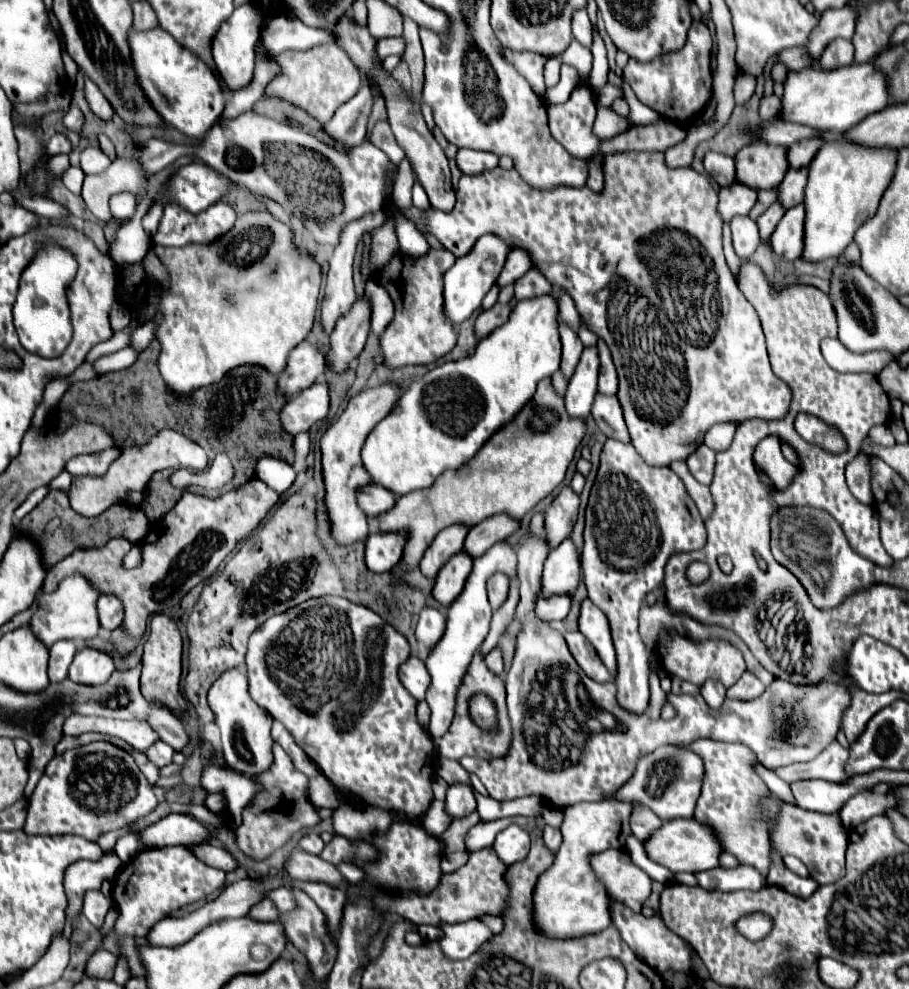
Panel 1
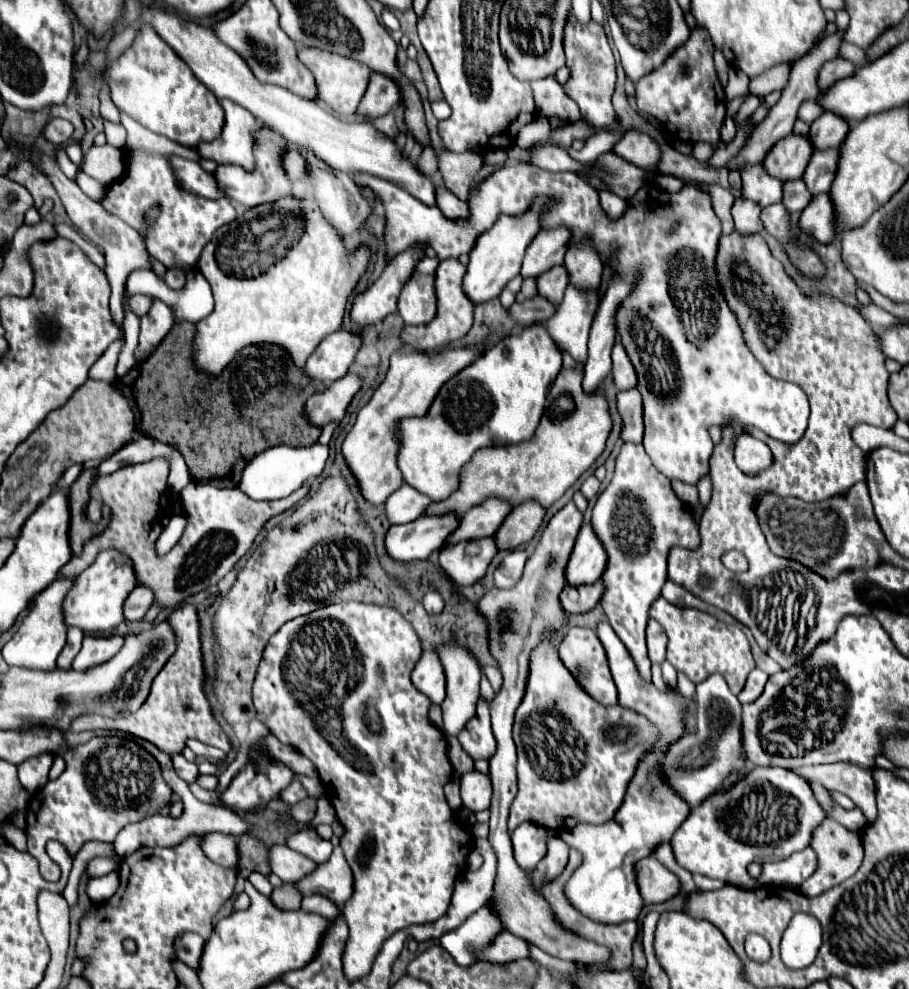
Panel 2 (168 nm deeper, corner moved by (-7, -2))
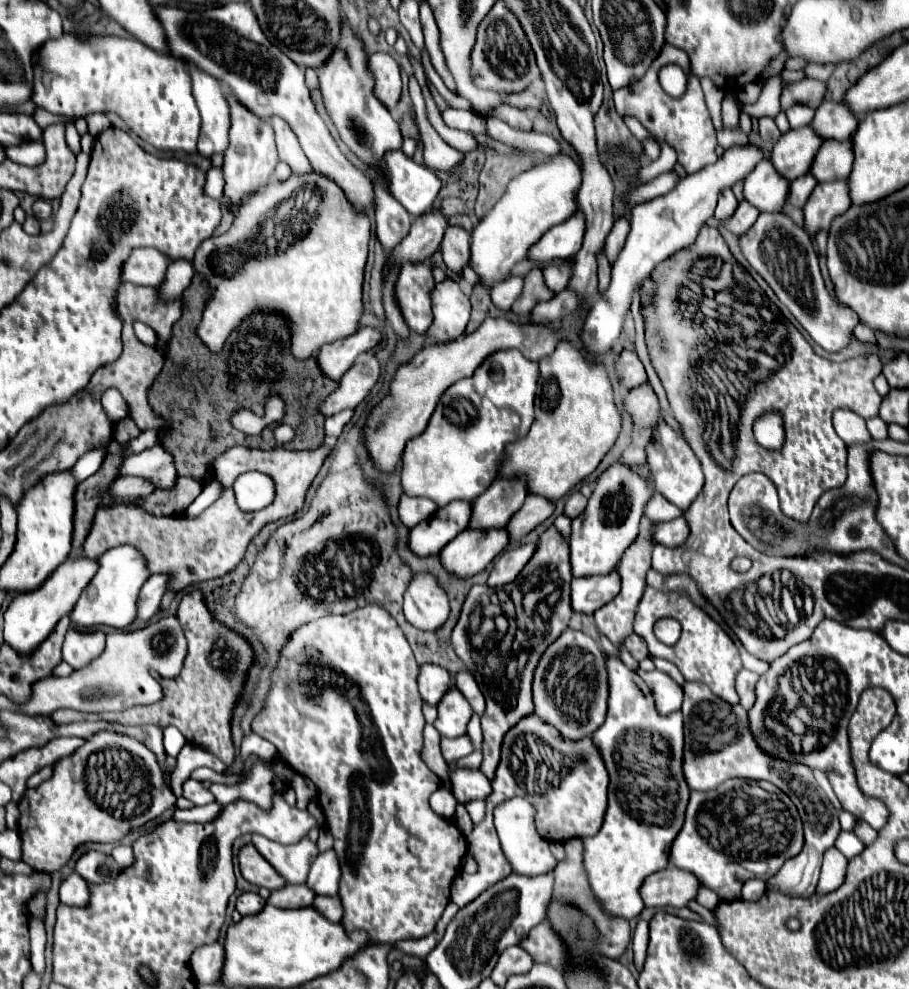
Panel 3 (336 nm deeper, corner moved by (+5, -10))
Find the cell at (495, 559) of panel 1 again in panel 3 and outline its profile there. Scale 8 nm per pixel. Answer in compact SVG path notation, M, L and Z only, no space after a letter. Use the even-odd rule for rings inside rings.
M451 688L443 696L443 700L439 702L437 708L439 708L439 716L433 722L433 726L441 732L441 736L459 738L459 736L467 734L467 724L473 716L473 710L457 688Z

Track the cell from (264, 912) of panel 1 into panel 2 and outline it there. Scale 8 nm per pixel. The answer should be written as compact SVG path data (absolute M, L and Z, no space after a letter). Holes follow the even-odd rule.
M283 884L283 886L279 886L279 888L275 888L271 892L271 902L279 910L299 910L301 898L303 896L293 886L289 886L289 884Z

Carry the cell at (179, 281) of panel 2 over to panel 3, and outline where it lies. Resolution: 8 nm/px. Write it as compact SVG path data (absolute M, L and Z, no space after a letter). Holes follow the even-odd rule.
M185 258L175 260L173 266L169 266L169 270L167 270L165 282L159 286L161 298L165 298L165 300L179 298L183 294L183 290L191 284L193 274L195 274L195 270L193 270L191 260L185 260Z

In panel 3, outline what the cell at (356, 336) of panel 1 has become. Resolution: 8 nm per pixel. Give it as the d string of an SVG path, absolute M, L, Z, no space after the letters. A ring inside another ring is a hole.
M439 208L427 210L423 216L415 218L411 224L409 234L403 238L401 246L393 252L391 262L421 262L429 260L437 250L445 236L445 230L449 228L447 216Z

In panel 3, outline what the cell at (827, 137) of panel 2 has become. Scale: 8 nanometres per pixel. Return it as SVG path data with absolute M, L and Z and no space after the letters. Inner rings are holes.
M823 102L813 118L813 128L825 140L847 140L857 130L857 114L845 102Z

